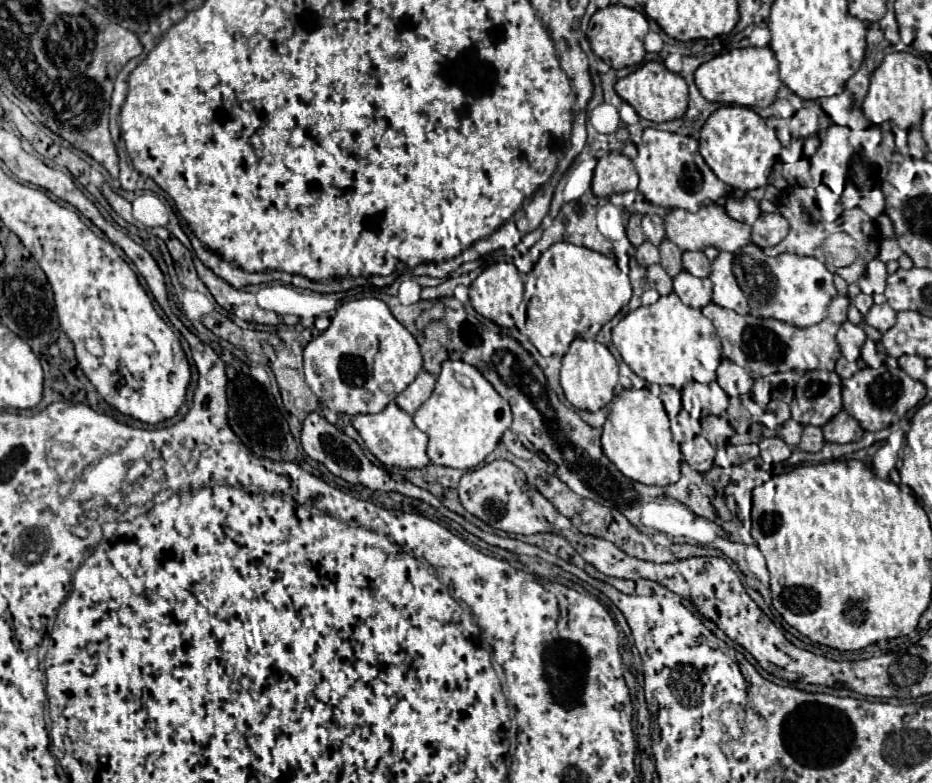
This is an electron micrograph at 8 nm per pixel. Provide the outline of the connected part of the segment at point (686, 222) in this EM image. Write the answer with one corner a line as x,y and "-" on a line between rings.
719,204
703,206
695,214
687,212
687,210
679,210
679,208
671,210
665,218
665,230
667,230
667,238
671,242
675,242
681,250
705,250
707,246
713,246
717,250
735,252
751,242
751,226
731,220
727,216
725,208

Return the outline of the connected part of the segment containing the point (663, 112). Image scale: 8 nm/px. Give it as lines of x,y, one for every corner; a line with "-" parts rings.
647,62
643,66
639,66
637,70
633,70
631,74
627,74
625,78
617,80
615,84
615,90
617,94
629,102
635,112
645,118
645,120
651,120
655,124
661,124
661,122
669,122
669,120
677,120
685,114
687,110
687,84
685,80
675,74
675,72
669,72
665,68
665,64
661,62

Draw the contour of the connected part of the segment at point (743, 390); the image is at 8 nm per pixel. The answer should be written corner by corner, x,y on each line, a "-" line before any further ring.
723,358
719,368
717,368
717,384
729,396
743,396
743,394
747,394
751,390
753,378
745,368
741,368
741,366
733,364
731,360

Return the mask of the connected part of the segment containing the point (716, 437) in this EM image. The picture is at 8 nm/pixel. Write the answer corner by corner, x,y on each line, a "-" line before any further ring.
709,415
701,419
701,435
715,448
724,448
732,434
733,428
721,417

